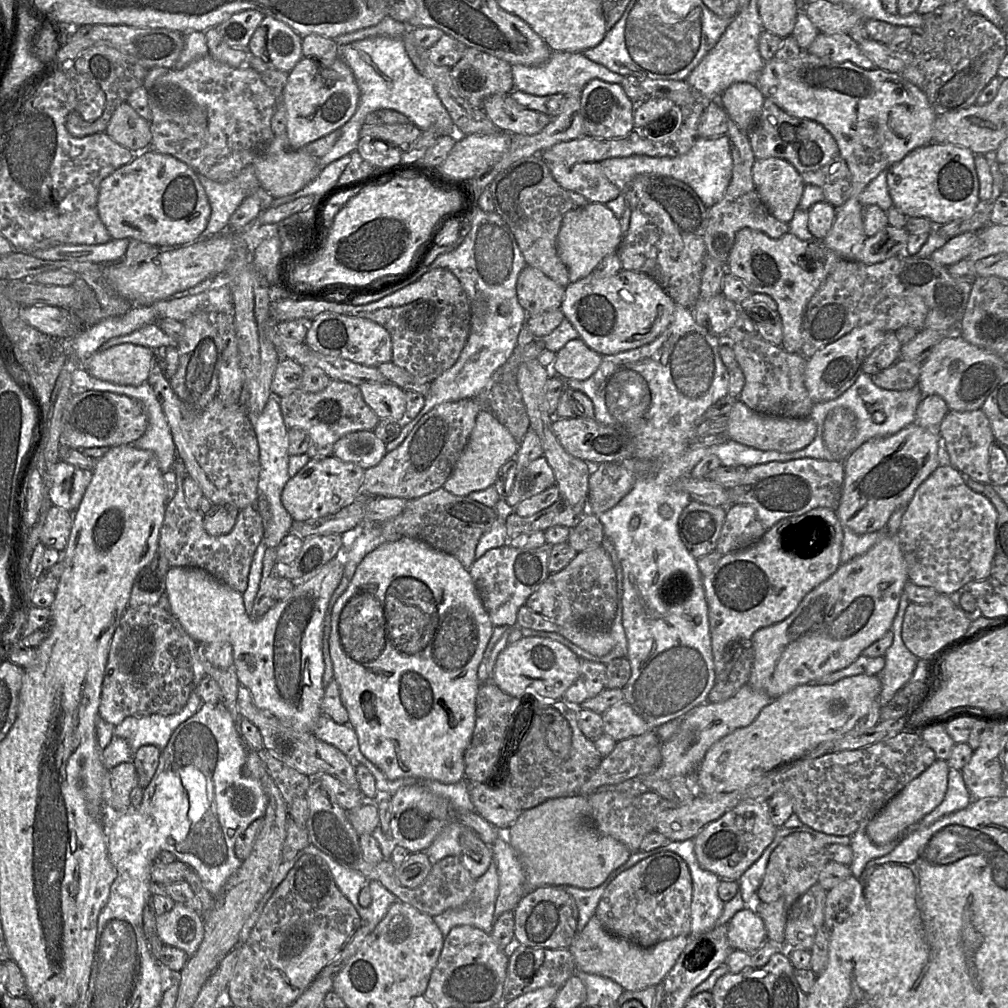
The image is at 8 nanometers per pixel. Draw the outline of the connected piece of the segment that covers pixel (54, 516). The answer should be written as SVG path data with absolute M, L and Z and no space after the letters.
M55 505L49 509L40 534L40 541L45 547L57 551L65 550L73 526L73 513Z

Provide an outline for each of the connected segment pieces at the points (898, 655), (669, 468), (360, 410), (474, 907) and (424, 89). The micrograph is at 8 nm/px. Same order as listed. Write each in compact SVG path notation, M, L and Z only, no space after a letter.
M903 592L891 627L894 635L893 642L883 656L885 667L878 674L882 683L878 696L880 707L887 705L896 692L911 679L919 660L908 650L902 640L902 625L909 603L907 594Z
M676 304L670 325L654 341L632 350L602 356L598 369L586 380L564 379L568 388L581 391L591 399L595 420L607 426L621 427L630 434L633 440L633 457L658 463L655 475L637 481L616 506L596 516L603 525L604 537L609 538L615 547L623 573L622 624L627 639L626 657L631 666L631 676L622 688L624 702L651 729L681 717L707 702L708 694L716 683L703 577L697 559L687 550L678 529L679 516L691 498L688 493L678 490L676 483L690 476L697 463L710 454L716 455L722 466L730 467L751 467L772 461L785 462L800 458L832 461L834 456L823 441L824 421L831 410L845 407L856 415L857 433L851 441L852 453L870 439L894 434L914 423L916 409L924 397L918 384L905 391L887 390L874 384L871 376L862 371L853 385L842 395L833 400L814 403L810 418L817 425L817 434L812 443L803 449L791 453L762 451L732 439L722 445L692 449L689 447L690 440L695 437L697 426L704 420L705 412L728 394L729 369L721 360L720 343L718 337L696 323L692 309Z
M331 380L322 391L310 393L301 388L279 399L283 420L288 429L302 429L310 438L307 455L311 459L332 455L334 444L348 433L372 431L380 418L366 404L358 386Z
M492 860L486 872L475 880L473 893L465 905L433 916L442 934L446 937L453 927L461 925L473 926L490 934L498 888L497 866Z
M377 36L338 46L338 58L344 60L353 71L360 91L360 100L353 117L341 127L338 141L329 152L319 158L320 171L330 163L357 150L365 117L377 109L387 108L398 111L407 116L422 131L434 130L438 136L449 135L457 141L464 137L431 82L415 68L402 38Z

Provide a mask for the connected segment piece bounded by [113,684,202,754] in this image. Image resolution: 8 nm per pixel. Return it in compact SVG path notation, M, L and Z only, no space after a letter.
M197 687L193 688L189 696L186 705L175 714L162 715L162 714L150 714L145 716L129 716L126 717L119 725L116 725L113 731L113 736L124 739L135 754L139 747L143 745L154 745L163 750L168 744L173 732L176 728L192 717L201 707L202 700L197 694Z

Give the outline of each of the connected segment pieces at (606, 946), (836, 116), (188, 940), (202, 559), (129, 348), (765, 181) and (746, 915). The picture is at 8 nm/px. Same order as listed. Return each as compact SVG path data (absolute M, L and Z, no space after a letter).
M593 915L581 932L577 932L569 946L575 969L580 972L607 977L624 990L638 991L657 986L670 972L683 952L689 936L681 935L645 948L606 931Z
M803 50L799 57L792 60L779 61L773 58L766 61L755 85L765 98L771 99L789 115L816 121L834 137L850 170L852 190L849 199L835 209L832 228L822 242L842 259L856 261L867 238L863 227L864 207L858 200L859 195L879 173L901 161L914 149L933 143L932 130L937 115L926 95L900 74L879 68L865 70L851 62L835 63Z
M175 903L169 912L156 916L156 931L163 944L176 947L191 957L204 938L204 919L198 912Z
M176 450L176 459L173 464L173 471L176 473L176 492L175 492L173 499L171 500L170 503L168 503L168 505L166 507L164 521L163 521L163 524L160 529L159 551L164 553L165 557L168 560L170 567L180 566L180 567L202 568L202 569L206 570L208 573L210 573L212 576L214 576L216 579L218 579L219 581L223 582L224 584L228 585L232 589L243 594L248 586L248 576L249 576L249 571L250 571L250 567L251 567L251 563L252 563L255 551L256 551L259 543L263 539L264 527L263 527L262 518L261 518L259 512L253 507L247 507L245 509L242 509L242 510L240 510L240 512L238 514L238 517L236 519L236 523L235 523L233 529L228 534L220 535L220 536L216 536L216 537L211 536L204 529L203 522L204 522L205 514L203 514L200 510L193 510L193 509L189 508L186 503L184 489L183 489L183 481L184 481L185 477L187 476L187 470L186 470L186 466L185 466L183 459L181 459L179 456L177 456L177 450Z
M124 343L98 350L86 360L83 367L100 380L138 386L147 381L154 358L153 349Z
M756 159L752 168L756 190L778 220L789 223L800 205L805 182L798 171L784 159Z
M753 905L738 911L727 926L727 936L733 950L755 951L767 940L765 923Z

